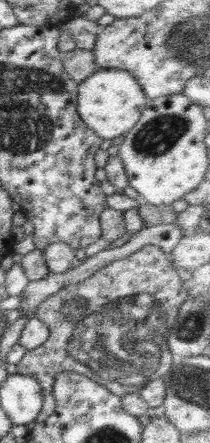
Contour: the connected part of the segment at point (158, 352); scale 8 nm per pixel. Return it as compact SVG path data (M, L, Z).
M148 245L128 257L107 263L86 279L63 287L44 300L35 316L48 326L50 335L40 347L28 350L16 364L17 374L34 378L42 388L42 409L34 421L45 421L56 409L52 384L59 373L74 372L90 377L120 397L138 393L147 382L168 373L175 357L169 351L167 337L180 307L190 299L182 286L183 279L170 256L156 245Z

